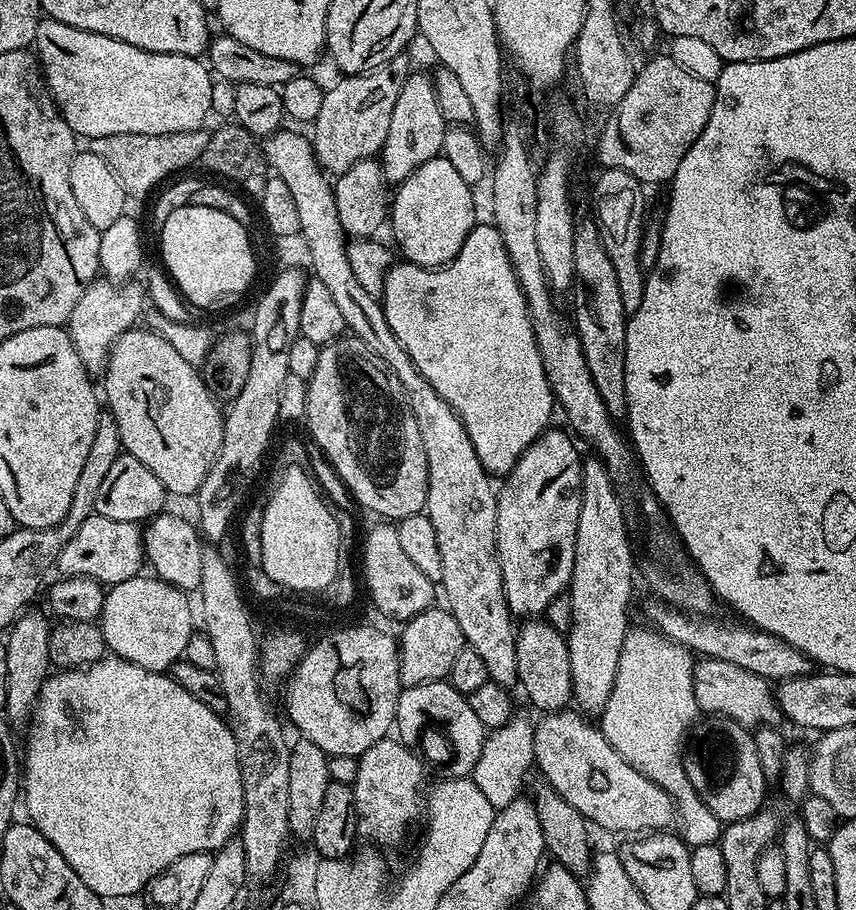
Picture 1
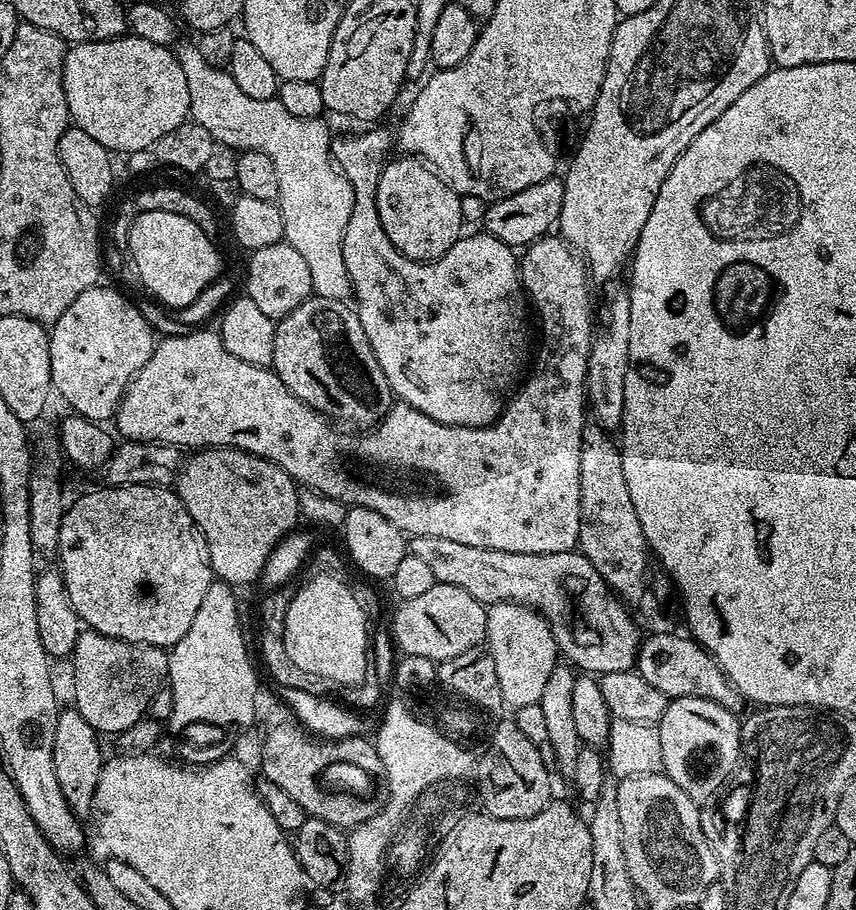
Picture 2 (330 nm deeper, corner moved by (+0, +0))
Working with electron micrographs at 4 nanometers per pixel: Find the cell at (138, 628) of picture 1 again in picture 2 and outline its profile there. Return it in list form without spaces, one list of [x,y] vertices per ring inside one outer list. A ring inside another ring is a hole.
[[[91,630],[81,631],[70,657],[74,707],[98,734],[119,734],[145,719],[150,702],[168,678],[168,652],[162,648],[131,644]]]

